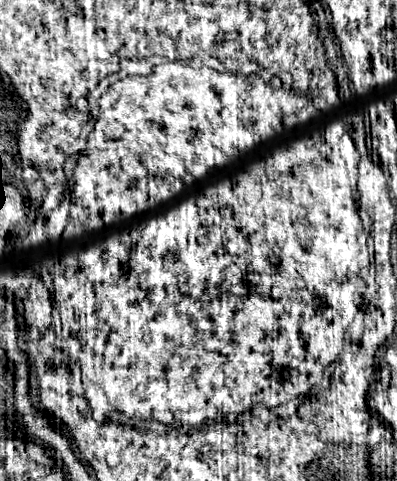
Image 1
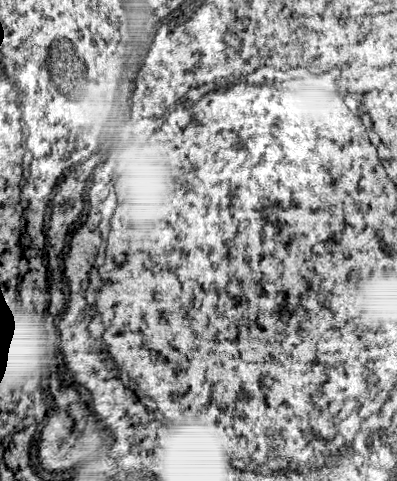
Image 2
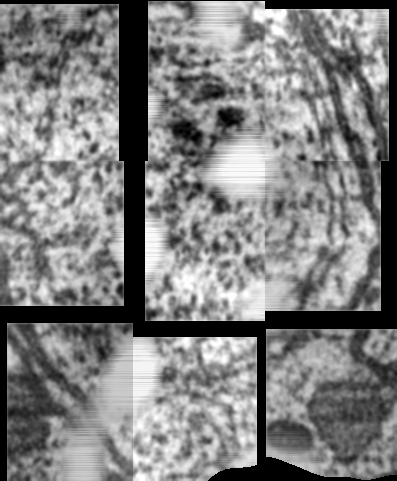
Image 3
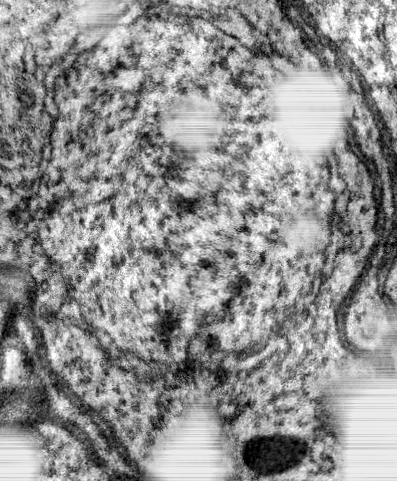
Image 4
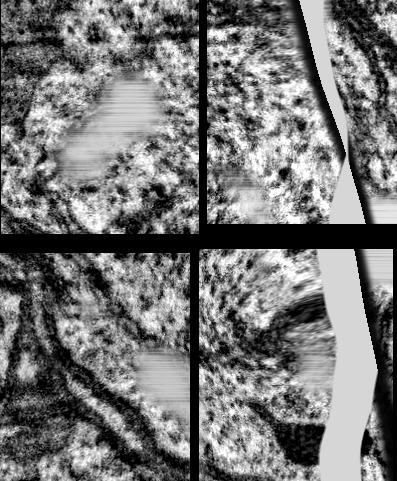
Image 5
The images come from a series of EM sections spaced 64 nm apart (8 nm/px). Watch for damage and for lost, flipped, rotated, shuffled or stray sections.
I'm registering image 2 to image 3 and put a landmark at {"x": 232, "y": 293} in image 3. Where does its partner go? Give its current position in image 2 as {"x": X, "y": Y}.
{"x": 216, "y": 381}

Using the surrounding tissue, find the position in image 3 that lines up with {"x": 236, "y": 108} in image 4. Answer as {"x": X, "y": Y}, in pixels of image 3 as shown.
{"x": 264, "y": 101}

